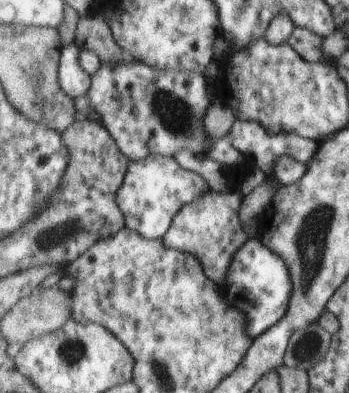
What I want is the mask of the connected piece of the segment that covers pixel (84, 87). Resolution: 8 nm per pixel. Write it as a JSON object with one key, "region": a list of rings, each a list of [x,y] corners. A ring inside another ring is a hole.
{"region":[[[77,43],[61,48],[61,59],[57,69],[59,87],[67,93],[71,99],[81,97],[90,91],[92,77],[81,65],[81,47]]]}

